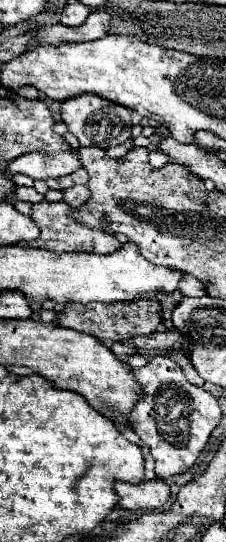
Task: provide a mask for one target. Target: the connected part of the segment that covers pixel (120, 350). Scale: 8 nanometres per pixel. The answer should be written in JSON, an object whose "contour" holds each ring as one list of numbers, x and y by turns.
{"contour":[[118,341,110,345,110,351,112,351,112,353,114,353,118,359,122,359,122,361,126,359,126,355,136,353,136,349,134,349,132,345,128,345,128,343,118,343]]}

